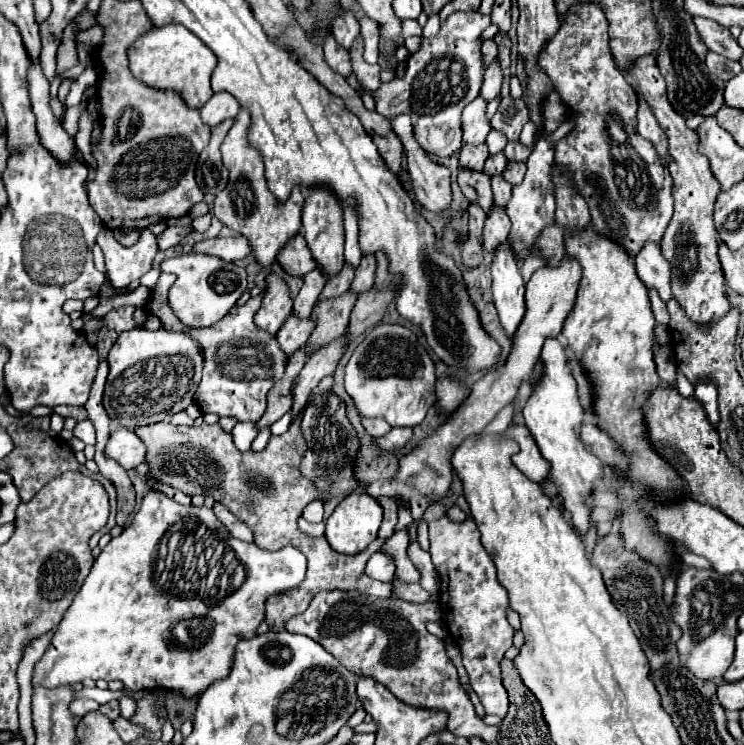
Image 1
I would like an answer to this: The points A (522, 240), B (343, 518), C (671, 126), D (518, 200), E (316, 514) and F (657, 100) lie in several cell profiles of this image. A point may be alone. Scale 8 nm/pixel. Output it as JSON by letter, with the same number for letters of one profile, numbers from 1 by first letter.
{"A":1,"B":2,"C":3,"D":1,"E":4,"F":3}

